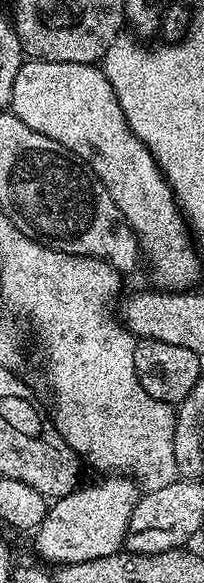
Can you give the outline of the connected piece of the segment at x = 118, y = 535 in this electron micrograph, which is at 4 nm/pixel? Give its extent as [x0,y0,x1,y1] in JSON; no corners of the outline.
[34,476,141,567]

